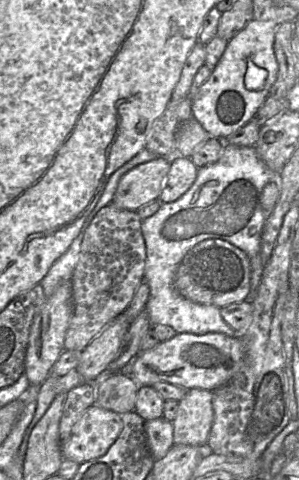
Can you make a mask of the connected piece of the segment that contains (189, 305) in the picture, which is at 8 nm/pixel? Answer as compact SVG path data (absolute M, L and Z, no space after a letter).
M225 144L218 161L198 168L191 188L179 199L161 203L158 211L142 220L141 230L146 246L144 280L150 289L145 306L152 325L171 326L177 334L222 333L237 336L220 314L220 309L185 299L173 286L174 276L185 254L196 244L207 239L222 239L244 251L250 260L251 280L247 302L252 303L261 282L263 262L261 259L261 236L267 212L261 206L260 197L264 186L278 174L269 170L258 157L254 147Z

